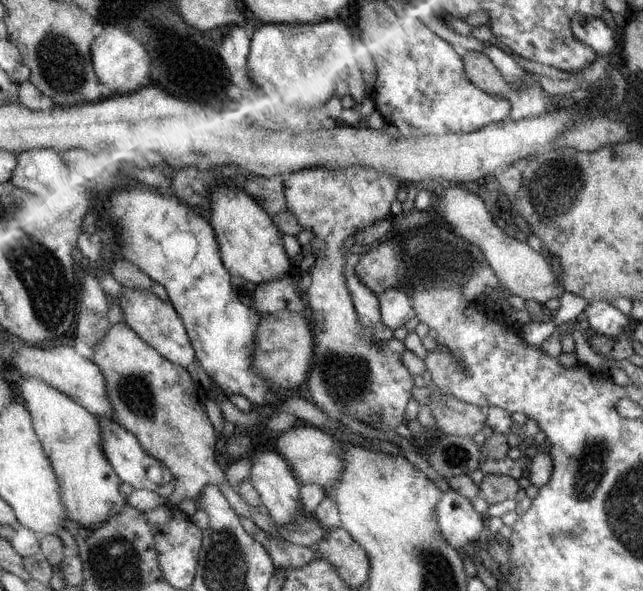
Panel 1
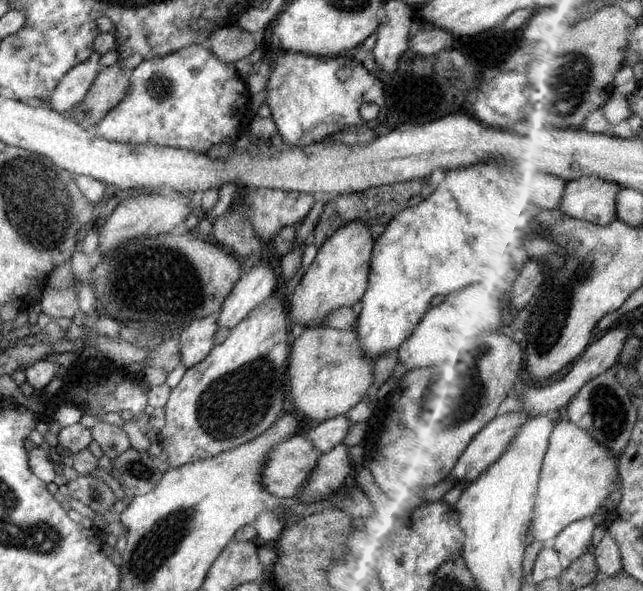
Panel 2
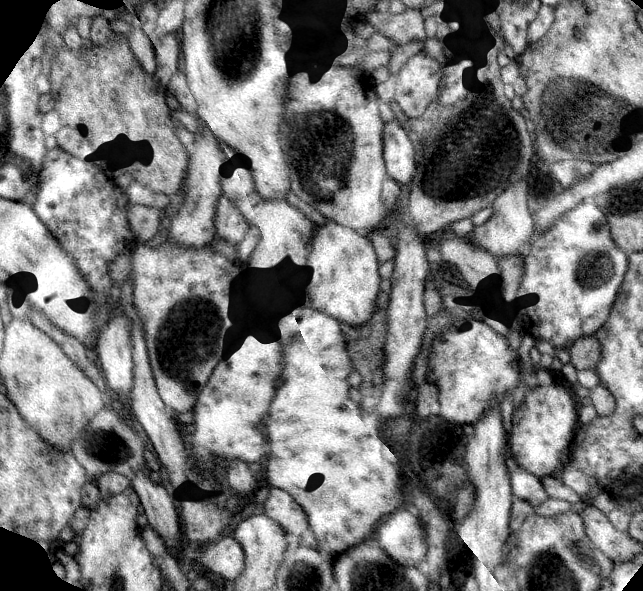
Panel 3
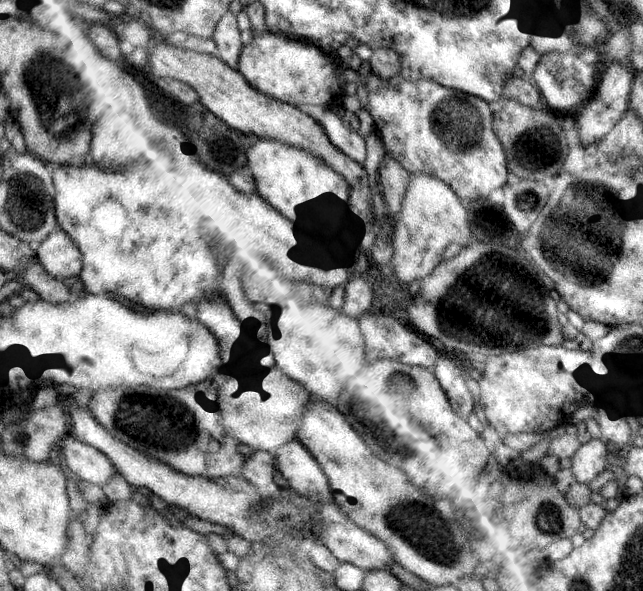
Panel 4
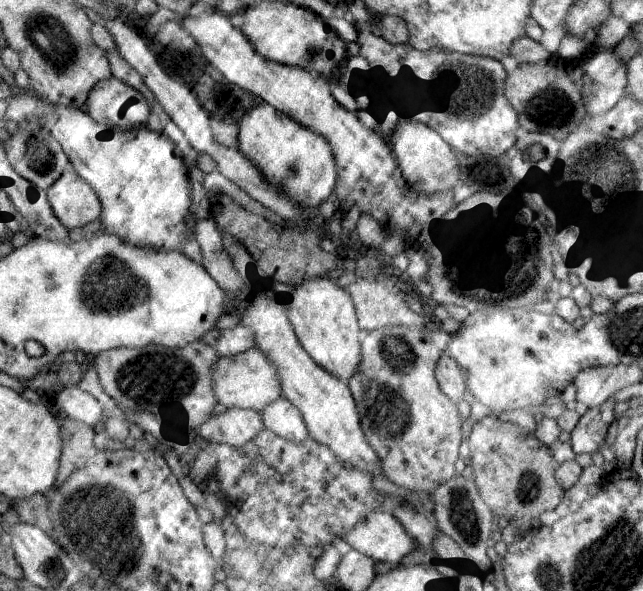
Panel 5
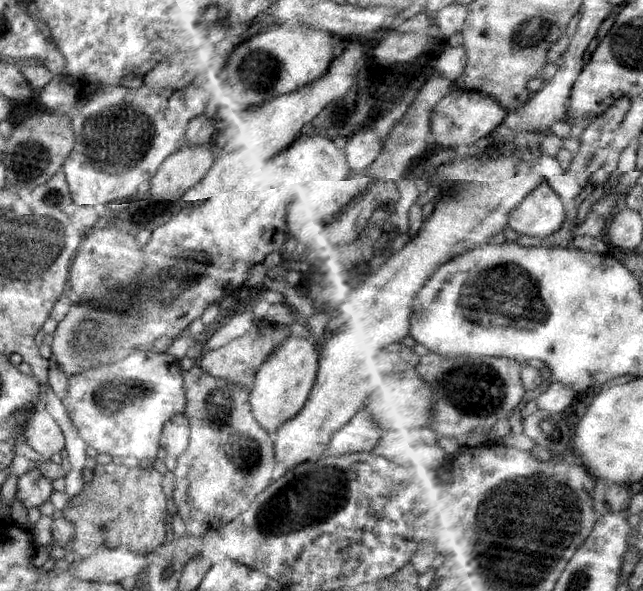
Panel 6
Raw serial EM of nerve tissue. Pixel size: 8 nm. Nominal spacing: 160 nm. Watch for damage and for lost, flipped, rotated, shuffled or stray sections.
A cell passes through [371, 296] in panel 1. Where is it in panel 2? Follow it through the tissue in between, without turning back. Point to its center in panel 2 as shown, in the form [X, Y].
[257, 286]

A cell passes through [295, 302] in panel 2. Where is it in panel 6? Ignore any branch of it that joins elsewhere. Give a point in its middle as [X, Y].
[285, 382]

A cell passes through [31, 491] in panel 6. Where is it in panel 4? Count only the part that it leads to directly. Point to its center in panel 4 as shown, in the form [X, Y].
[591, 458]

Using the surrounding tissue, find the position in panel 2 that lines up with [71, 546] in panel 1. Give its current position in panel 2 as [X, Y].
[503, 566]

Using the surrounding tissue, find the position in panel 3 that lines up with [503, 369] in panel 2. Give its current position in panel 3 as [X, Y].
[172, 381]

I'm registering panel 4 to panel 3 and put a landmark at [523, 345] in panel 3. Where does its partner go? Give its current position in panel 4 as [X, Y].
[359, 127]

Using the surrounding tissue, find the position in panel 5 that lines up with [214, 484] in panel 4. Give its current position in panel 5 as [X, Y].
[218, 445]

